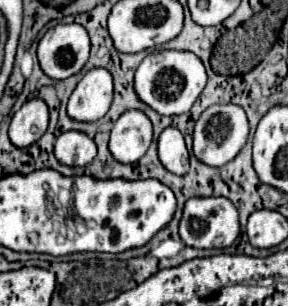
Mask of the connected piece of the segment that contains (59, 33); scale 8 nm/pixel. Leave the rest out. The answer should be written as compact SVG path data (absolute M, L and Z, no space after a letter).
M59 24L39 40L39 66L49 78L65 80L85 66L89 48L89 34L81 24Z

